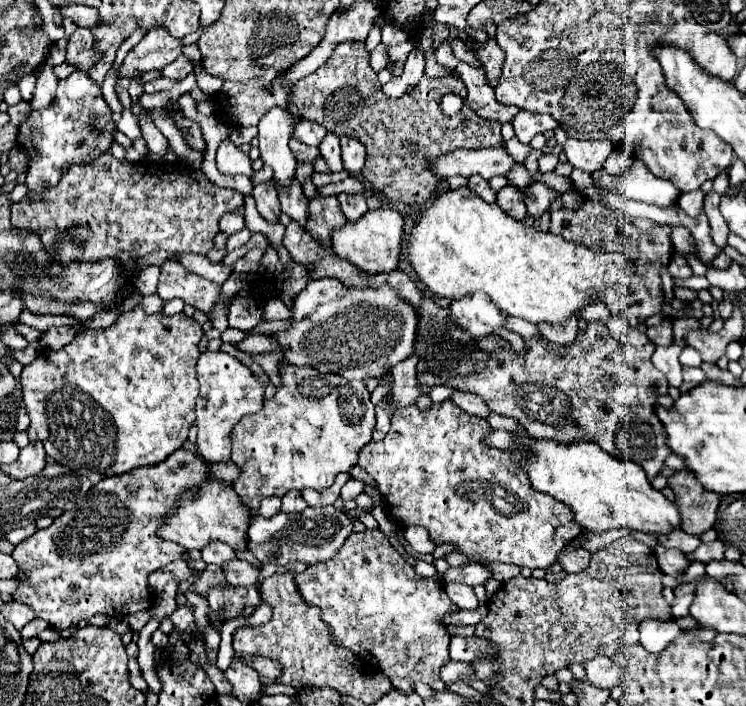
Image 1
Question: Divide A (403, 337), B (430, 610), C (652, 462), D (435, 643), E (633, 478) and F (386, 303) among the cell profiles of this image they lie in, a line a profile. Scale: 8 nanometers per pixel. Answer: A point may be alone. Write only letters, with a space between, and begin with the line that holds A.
A F
B D
C
E

